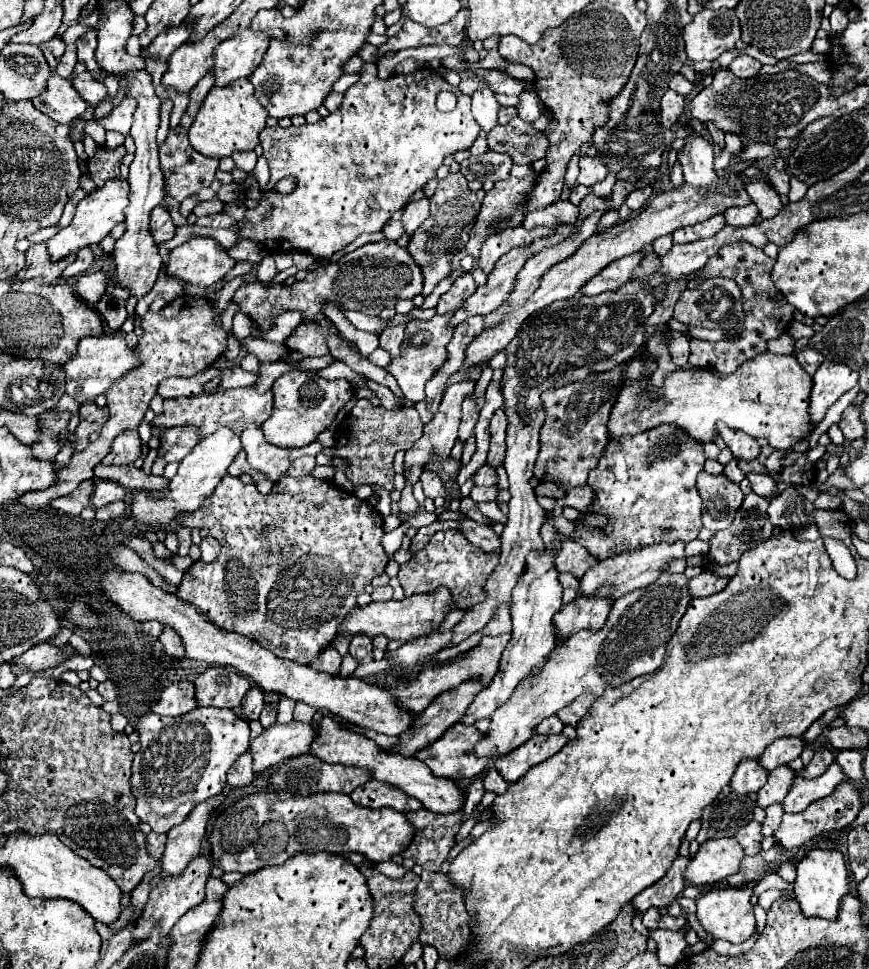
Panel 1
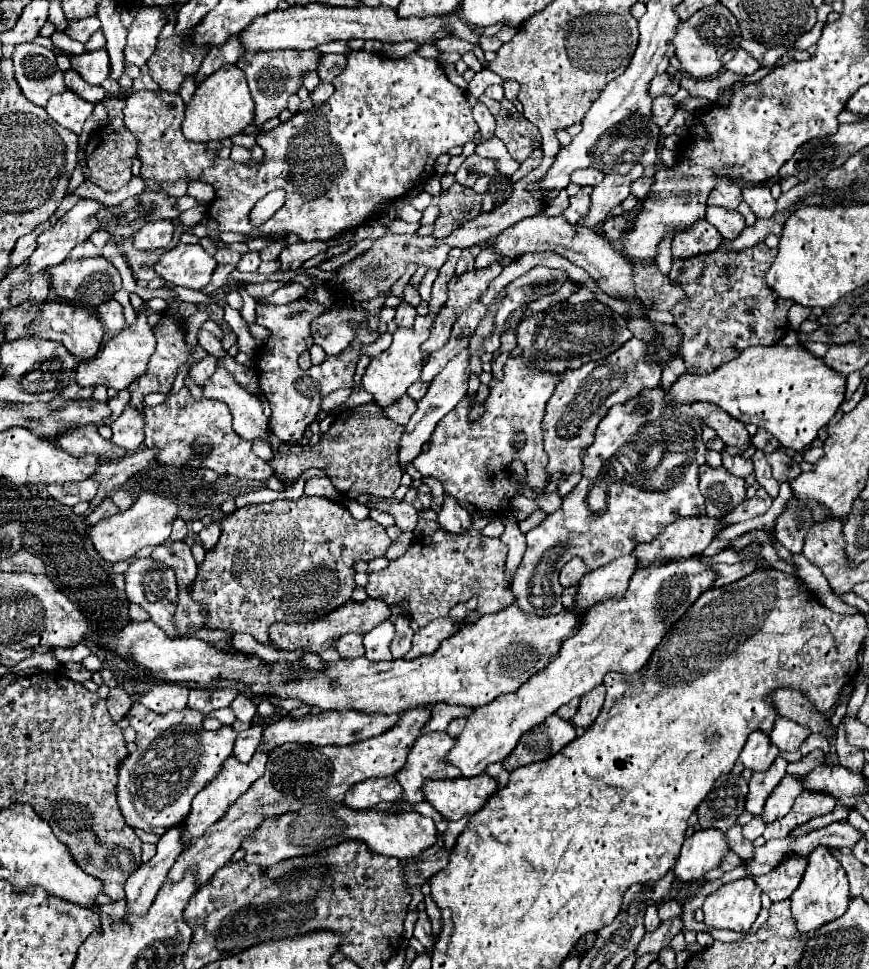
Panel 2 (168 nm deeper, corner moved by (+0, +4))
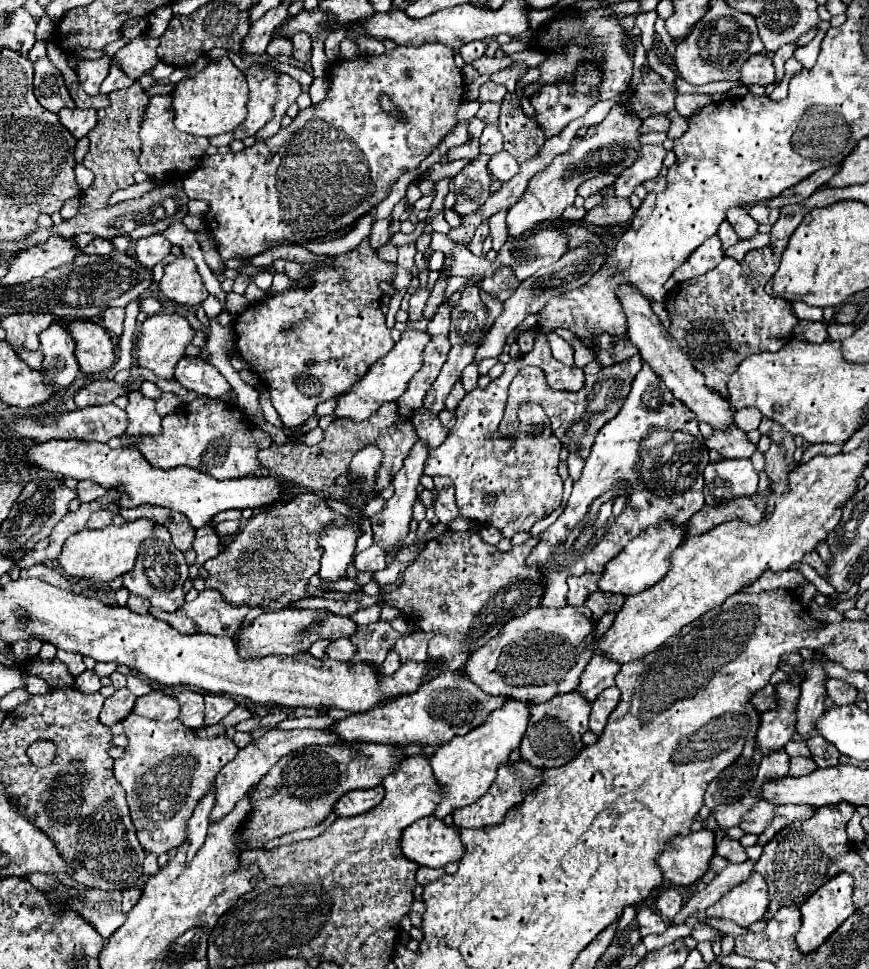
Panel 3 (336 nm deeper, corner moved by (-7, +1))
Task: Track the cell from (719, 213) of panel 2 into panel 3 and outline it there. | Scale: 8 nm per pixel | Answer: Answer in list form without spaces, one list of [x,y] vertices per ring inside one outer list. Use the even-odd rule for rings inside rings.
[[[724,220],[724,222],[720,224],[720,228],[718,228],[718,238],[720,238],[720,242],[722,242],[722,248],[728,248],[728,246],[732,246],[732,244],[738,242],[738,236],[734,236],[734,228],[730,228],[730,222],[728,222],[728,220]]]

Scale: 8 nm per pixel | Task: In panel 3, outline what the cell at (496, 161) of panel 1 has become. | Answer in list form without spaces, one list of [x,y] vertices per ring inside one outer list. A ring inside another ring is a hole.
[[[478,156],[468,164],[462,172],[454,176],[454,194],[456,194],[456,204],[452,210],[458,216],[466,216],[470,212],[476,212],[486,198],[490,196],[490,172],[486,168],[488,156]]]

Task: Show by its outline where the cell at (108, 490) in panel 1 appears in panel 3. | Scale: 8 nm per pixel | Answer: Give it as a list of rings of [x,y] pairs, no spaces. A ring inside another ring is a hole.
[[[142,504],[142,506],[130,508],[130,510],[122,510],[122,516],[126,520],[138,520],[138,518],[156,520],[170,530],[172,542],[178,550],[182,550],[182,552],[192,550],[196,530],[192,528],[190,520],[184,514],[178,514],[174,510],[166,510],[166,508],[160,508],[160,506],[152,506],[152,504]]]

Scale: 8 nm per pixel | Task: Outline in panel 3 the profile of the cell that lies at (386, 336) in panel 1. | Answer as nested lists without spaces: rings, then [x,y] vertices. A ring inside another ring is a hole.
[[[418,288],[418,290],[410,296],[410,310],[408,310],[410,322],[416,322],[416,320],[422,318],[422,310],[424,310],[424,304],[426,304],[428,296],[430,296],[430,290],[428,290],[428,288]]]

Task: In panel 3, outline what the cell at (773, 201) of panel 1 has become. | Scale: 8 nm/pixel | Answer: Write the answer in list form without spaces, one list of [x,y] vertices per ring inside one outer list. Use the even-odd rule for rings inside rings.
[[[756,204],[756,206],[752,206],[752,208],[748,210],[748,214],[750,214],[758,224],[774,224],[774,222],[778,220],[778,216],[780,216],[778,210],[768,208],[766,204]]]

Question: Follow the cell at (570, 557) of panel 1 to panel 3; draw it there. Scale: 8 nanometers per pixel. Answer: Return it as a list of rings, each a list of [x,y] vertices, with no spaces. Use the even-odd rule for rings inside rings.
[[[582,574],[582,576],[568,576],[568,604],[570,606],[582,606],[588,596],[598,588],[598,580],[600,580],[600,574]]]

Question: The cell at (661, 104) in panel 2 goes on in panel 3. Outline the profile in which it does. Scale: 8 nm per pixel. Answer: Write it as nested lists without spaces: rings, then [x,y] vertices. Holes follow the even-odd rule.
[[[658,114],[658,116],[650,116],[650,118],[642,120],[640,132],[642,134],[648,134],[648,132],[666,132],[668,128],[670,128],[670,120],[664,114]]]

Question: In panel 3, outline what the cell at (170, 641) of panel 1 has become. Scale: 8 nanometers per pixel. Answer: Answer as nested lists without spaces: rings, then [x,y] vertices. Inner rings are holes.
[[[148,538],[144,540],[144,544],[140,544],[140,552],[134,568],[122,578],[124,578],[124,588],[128,588],[132,594],[148,598],[150,604],[156,608],[174,612],[184,604],[182,586],[188,578],[188,564],[184,560],[184,554],[178,548],[174,548],[174,544],[164,544],[158,538]]]

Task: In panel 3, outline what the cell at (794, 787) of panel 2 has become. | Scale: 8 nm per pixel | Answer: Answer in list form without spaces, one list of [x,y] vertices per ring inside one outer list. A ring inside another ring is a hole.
[[[758,800],[750,812],[746,812],[740,820],[740,828],[746,832],[746,834],[760,834],[766,824],[770,822],[770,816],[774,814],[774,804],[766,804],[766,800]]]

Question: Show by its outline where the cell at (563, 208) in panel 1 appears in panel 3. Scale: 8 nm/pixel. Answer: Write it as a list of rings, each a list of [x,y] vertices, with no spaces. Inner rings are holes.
[[[614,196],[614,200],[608,200],[606,206],[596,206],[592,208],[584,222],[588,224],[598,224],[598,226],[606,226],[606,224],[624,224],[634,216],[634,208],[630,204],[628,198],[618,198]]]

